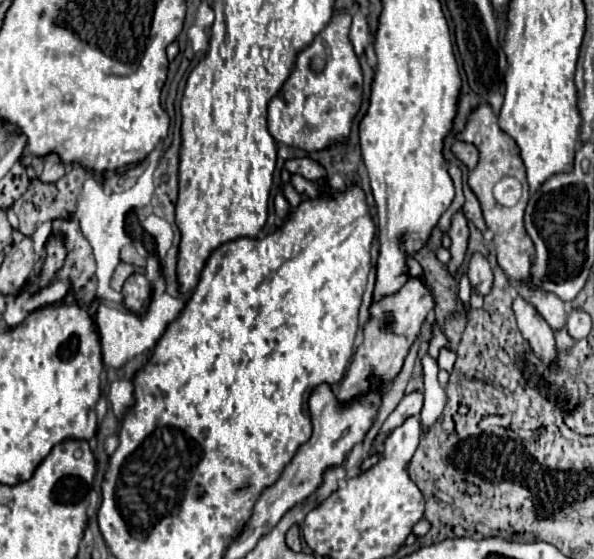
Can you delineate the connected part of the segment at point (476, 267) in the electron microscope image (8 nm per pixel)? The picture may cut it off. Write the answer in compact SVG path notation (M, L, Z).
M475 252L471 256L471 262L469 262L469 270L467 270L467 276L471 280L471 286L473 290L477 290L479 294L487 294L493 286L493 272L491 272L491 266L487 262L487 258L479 252Z

